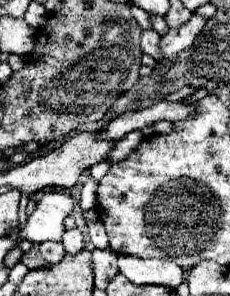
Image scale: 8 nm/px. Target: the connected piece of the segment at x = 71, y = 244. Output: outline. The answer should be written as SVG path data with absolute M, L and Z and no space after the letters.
M65 229L61 243L63 243L65 251L71 253L71 255L79 253L79 251L85 247L85 243L83 243L83 233L81 233L79 229Z

